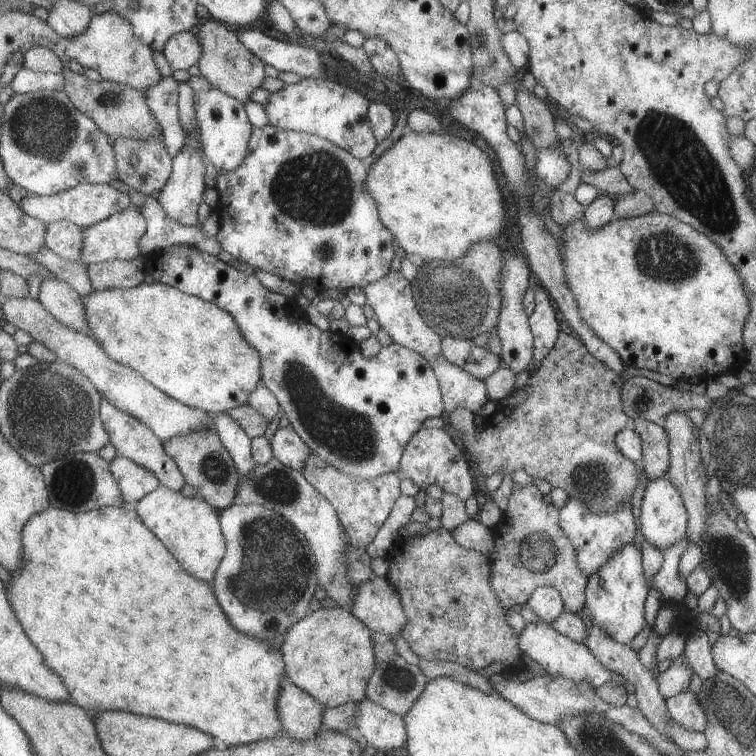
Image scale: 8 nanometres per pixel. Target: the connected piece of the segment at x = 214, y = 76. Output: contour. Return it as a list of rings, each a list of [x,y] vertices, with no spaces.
[[[209,17],[197,32],[201,46],[203,46],[203,57],[198,62],[198,67],[202,72],[202,76],[211,82],[211,86],[229,94],[237,100],[246,103],[251,94],[263,86],[265,78],[267,78],[267,66],[259,56],[253,54],[241,39],[236,29],[225,25],[219,20]]]

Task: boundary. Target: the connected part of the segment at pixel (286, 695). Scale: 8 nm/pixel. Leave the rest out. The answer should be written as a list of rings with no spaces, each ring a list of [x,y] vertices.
[[[287,675],[281,682],[279,714],[286,734],[300,740],[315,740],[321,730],[327,730],[323,722],[326,706],[317,702],[312,694],[297,686]]]

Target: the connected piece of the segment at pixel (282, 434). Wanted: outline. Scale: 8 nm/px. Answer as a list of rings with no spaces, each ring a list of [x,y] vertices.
[[[293,426],[277,428],[271,442],[275,457],[286,467],[303,471],[303,468],[307,466],[312,450]]]

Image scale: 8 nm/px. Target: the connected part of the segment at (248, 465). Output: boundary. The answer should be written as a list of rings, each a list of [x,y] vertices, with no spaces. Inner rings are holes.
[[[229,412],[217,415],[214,426],[227,450],[232,454],[240,475],[243,478],[249,476],[258,465],[253,454],[252,438]]]

